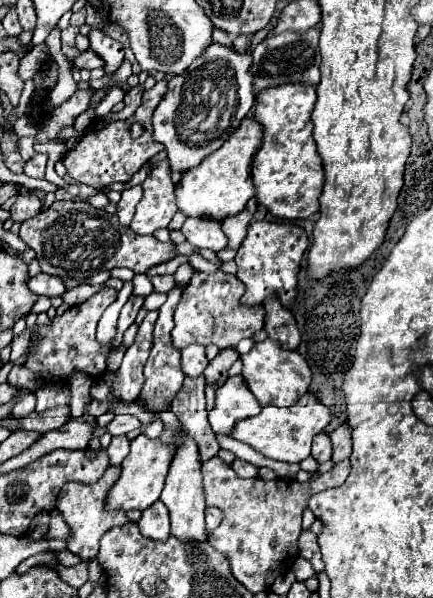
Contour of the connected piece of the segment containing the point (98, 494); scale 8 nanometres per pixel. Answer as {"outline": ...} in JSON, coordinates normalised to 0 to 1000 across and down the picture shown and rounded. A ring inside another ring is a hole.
{"outline":[[[261,778],[252,781],[238,798],[215,808],[215,811],[192,811],[192,808],[150,808],[136,831],[132,831],[132,851],[145,858],[155,878],[164,881],[164,905],[155,908],[155,918],[182,931],[192,931],[196,938],[219,931],[224,921],[229,921],[229,901],[242,888],[252,888],[256,881],[266,878],[289,878],[298,868],[289,865],[284,855],[252,855],[247,851],[247,828],[252,828],[252,818],[266,811],[266,804],[275,801],[279,794],[279,781],[275,778]]]}

